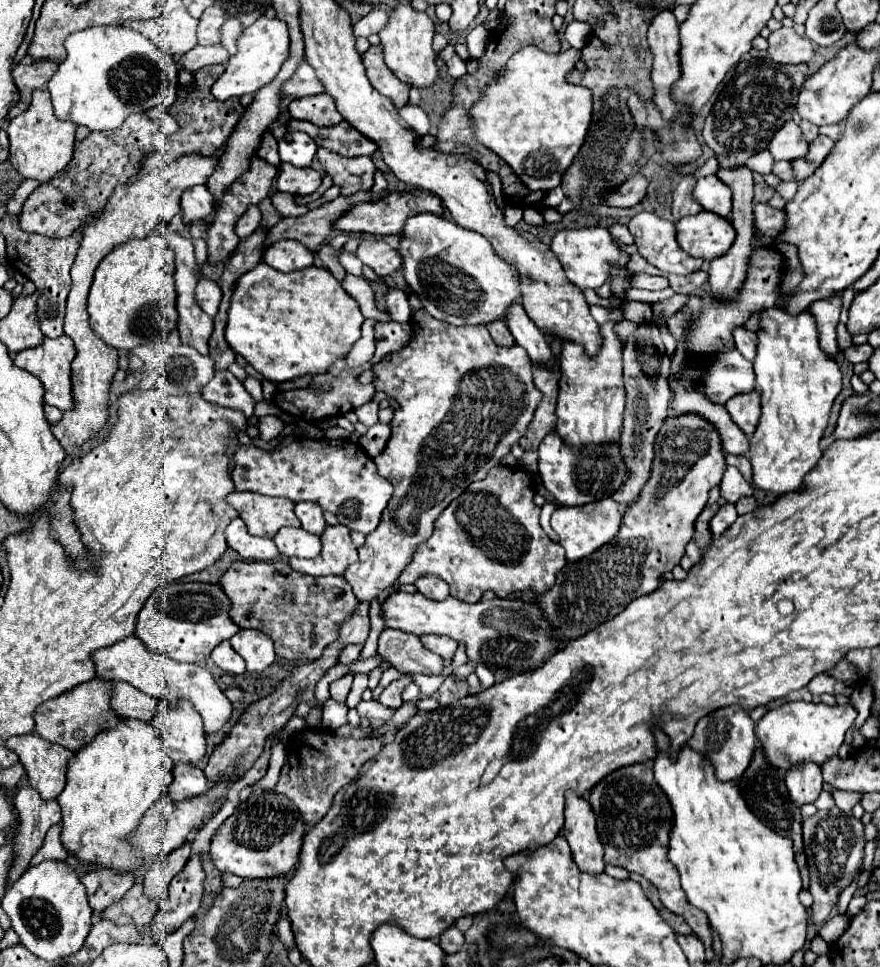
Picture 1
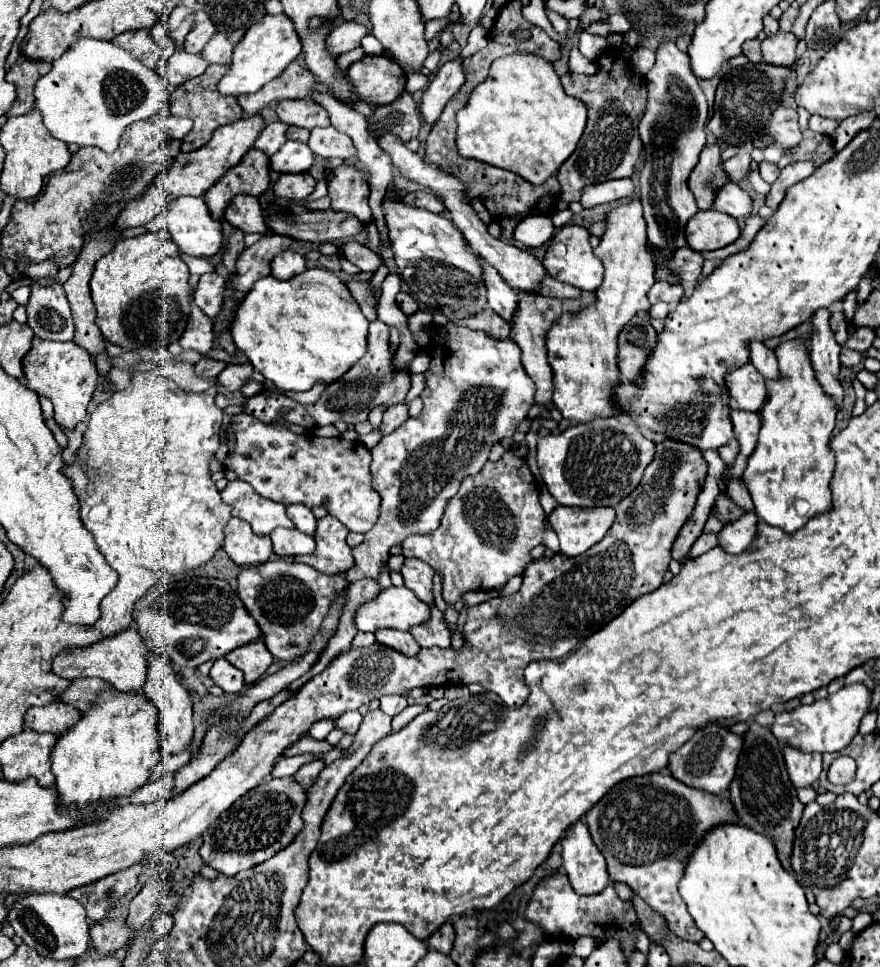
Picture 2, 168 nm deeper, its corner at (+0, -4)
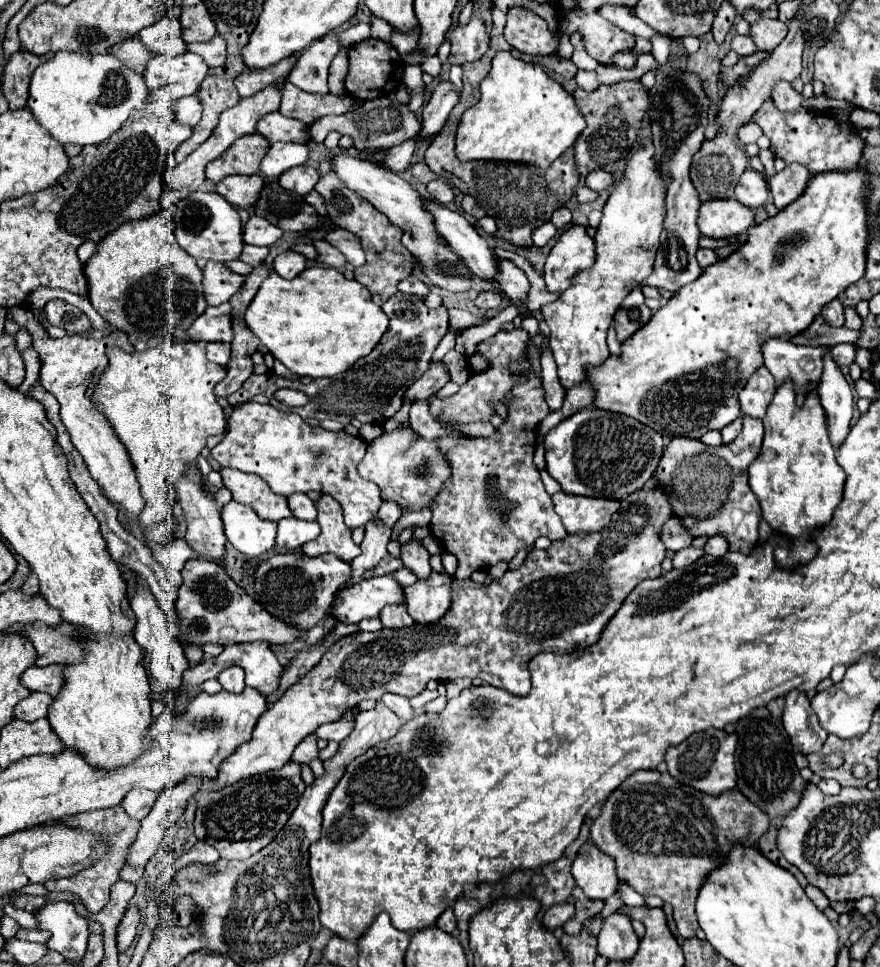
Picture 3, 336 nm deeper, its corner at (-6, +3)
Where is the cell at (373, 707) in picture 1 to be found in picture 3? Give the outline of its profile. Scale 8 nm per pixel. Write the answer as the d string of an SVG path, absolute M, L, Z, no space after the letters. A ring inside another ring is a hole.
M348 710L338 722L330 722L330 724L320 726L316 730L316 736L340 742L340 740L344 740L354 730L354 724L356 724L356 714L354 714L354 710Z

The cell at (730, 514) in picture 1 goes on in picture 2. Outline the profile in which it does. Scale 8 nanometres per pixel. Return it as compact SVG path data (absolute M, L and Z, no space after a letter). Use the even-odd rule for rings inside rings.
M702 533L702 535L698 537L698 541L692 545L692 551L688 551L688 559L690 559L690 557L698 557L698 555L710 551L716 543L718 543L716 533Z

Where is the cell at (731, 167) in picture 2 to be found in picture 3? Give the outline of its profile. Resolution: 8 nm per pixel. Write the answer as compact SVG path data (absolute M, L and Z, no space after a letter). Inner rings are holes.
M754 122L744 124L744 126L740 128L740 132L738 132L738 138L742 140L742 144L752 144L752 142L756 142L760 136L762 136L762 130L760 130L758 124L754 124Z

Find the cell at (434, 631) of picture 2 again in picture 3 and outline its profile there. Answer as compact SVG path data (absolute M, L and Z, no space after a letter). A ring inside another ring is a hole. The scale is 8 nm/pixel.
M432 572L428 580L418 580L406 588L406 608L416 624L434 624L452 606L452 578Z

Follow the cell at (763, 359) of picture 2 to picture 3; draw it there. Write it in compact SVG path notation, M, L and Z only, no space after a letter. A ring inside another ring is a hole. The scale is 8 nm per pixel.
M766 340L762 344L764 366L772 372L778 384L784 378L792 378L798 390L798 404L802 404L802 396L808 384L818 384L822 374L822 352L826 348L808 348L796 346L784 340Z

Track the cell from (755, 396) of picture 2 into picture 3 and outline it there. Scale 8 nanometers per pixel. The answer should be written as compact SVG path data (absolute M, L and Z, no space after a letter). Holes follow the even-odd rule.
M760 366L746 382L746 386L740 392L740 406L742 414L754 416L754 418L764 418L766 408L776 392L776 382L774 376Z

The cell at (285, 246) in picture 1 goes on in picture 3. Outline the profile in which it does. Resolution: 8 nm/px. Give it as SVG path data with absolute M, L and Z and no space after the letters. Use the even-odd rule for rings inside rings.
M286 250L282 252L276 260L274 260L274 270L282 276L282 278L294 278L298 276L302 270L306 268L306 256L294 250Z

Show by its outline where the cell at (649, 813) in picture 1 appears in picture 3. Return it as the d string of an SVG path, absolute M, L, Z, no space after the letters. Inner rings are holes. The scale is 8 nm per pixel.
M640 770L608 796L602 814L590 826L590 836L616 860L620 880L642 896L654 894L672 904L680 936L694 938L698 928L694 902L702 880L722 862L732 842L756 844L766 828L768 816L736 788L712 796L680 784L668 772Z

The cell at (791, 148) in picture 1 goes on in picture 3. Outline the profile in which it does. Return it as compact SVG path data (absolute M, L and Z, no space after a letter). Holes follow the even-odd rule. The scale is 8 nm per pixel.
M784 80L774 86L772 100L774 100L774 104L776 104L776 108L778 108L780 112L798 112L798 110L804 108L804 106L802 106L804 96L802 96L800 92L792 90L790 82L784 82Z

